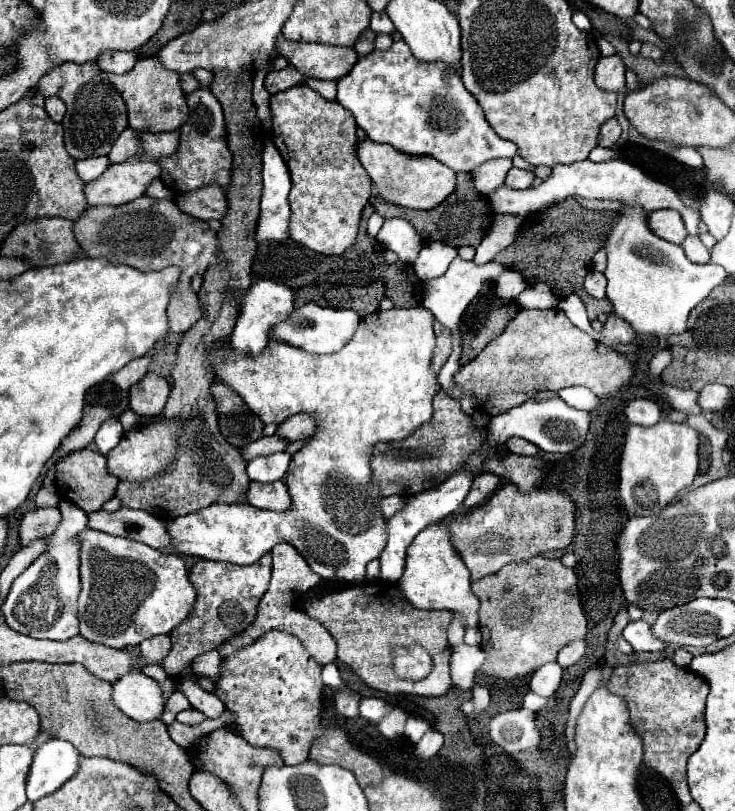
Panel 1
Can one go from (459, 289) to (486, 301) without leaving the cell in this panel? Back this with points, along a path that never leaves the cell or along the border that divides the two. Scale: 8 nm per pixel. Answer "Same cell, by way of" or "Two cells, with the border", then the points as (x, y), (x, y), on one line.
Two cells, with the border (460, 366), (459, 358), (462, 352), (460, 345), (461, 316), (465, 313), (467, 306), (487, 285)

